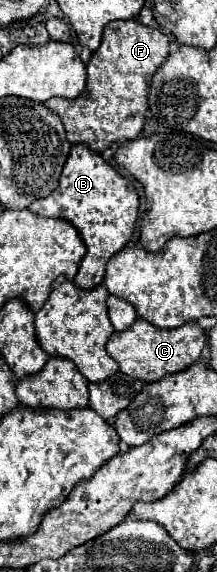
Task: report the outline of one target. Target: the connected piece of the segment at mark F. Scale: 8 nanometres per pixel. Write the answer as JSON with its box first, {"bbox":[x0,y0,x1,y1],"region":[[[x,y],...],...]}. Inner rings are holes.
{"bbox":[47,19,169,153],"region":[[[133,19],[105,25],[103,41],[87,63],[85,91],[75,99],[53,97],[47,101],[47,107],[61,117],[69,143],[85,143],[93,151],[103,153],[115,141],[135,139],[145,125],[151,79],[167,57],[169,39],[159,29]]]}

